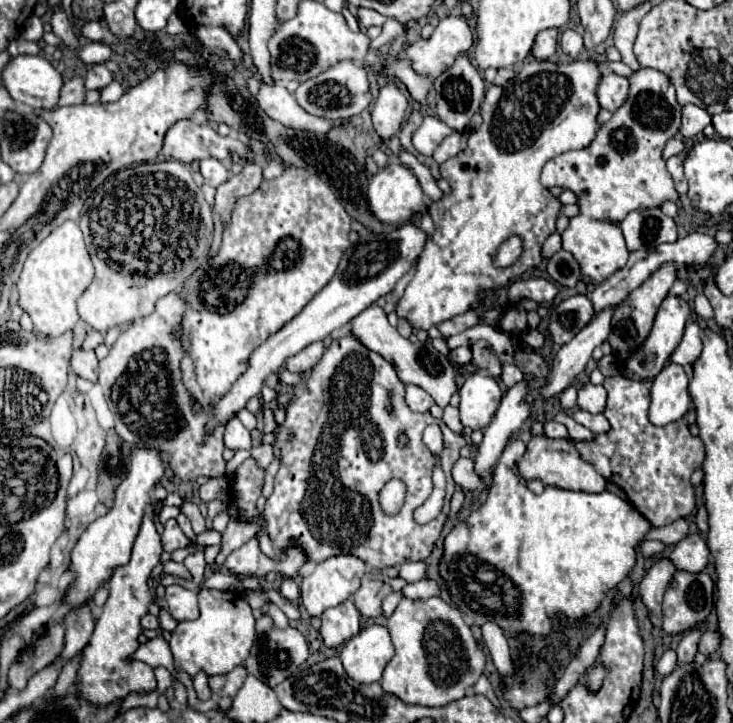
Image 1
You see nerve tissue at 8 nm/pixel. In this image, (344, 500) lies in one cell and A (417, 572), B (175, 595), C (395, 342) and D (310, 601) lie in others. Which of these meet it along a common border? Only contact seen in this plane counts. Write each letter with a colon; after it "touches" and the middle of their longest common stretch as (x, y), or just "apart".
A: touches (411, 560)
B: apart
C: touches (378, 354)
D: touches (342, 554)

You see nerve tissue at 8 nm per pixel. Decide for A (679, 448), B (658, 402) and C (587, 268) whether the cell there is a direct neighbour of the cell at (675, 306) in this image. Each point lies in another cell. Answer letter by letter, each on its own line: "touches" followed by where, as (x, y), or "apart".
A: touches (635, 379)
B: touches (659, 372)
C: apart

